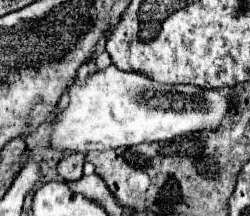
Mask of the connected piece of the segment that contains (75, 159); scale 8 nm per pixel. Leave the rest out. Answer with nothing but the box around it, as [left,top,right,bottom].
[57,154,83,182]

